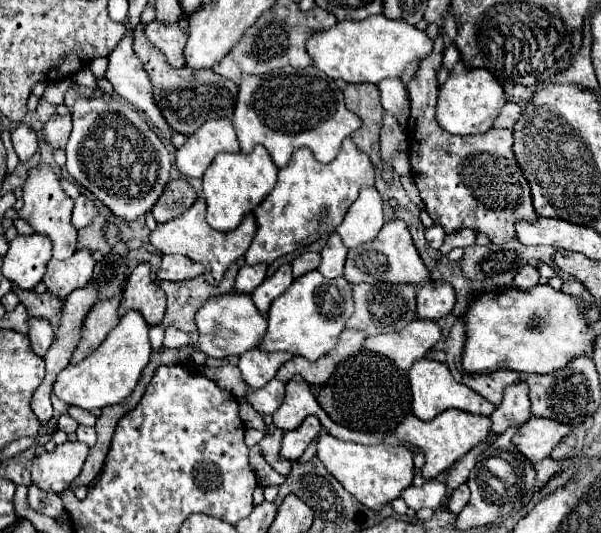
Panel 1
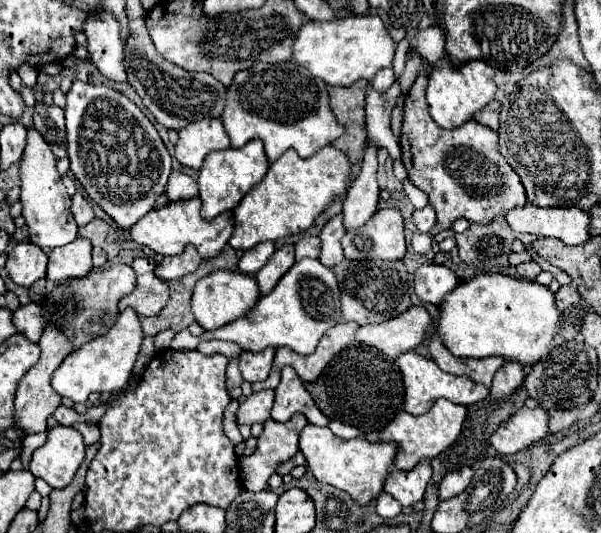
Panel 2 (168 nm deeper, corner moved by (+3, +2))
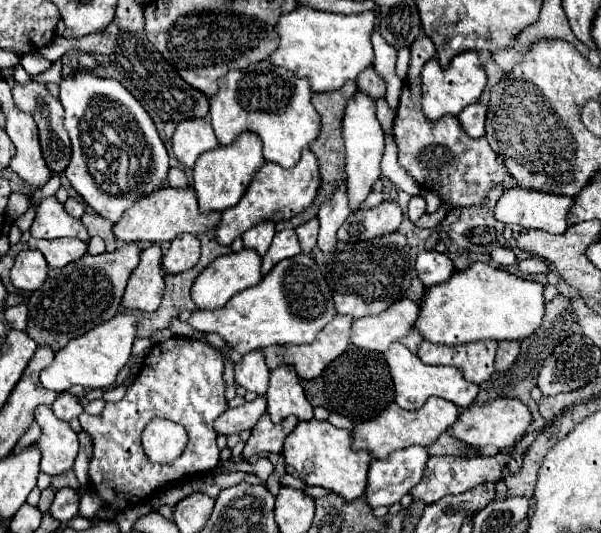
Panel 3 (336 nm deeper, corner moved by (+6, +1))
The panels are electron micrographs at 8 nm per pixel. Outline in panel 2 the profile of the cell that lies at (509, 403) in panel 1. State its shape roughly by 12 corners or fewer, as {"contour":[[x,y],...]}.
{"contour":[[506,363],[494,377],[490,395],[502,401],[524,383],[518,363]]}

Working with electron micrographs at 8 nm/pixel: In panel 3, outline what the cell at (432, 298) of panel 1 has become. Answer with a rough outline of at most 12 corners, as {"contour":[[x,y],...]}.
{"contour":[[435,250],[417,256],[419,280],[425,288],[453,274],[451,260]]}

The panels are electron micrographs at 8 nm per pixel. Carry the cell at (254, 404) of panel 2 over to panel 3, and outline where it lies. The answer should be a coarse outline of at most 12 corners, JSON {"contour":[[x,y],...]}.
{"contour":[[265,398],[227,408],[215,422],[217,434],[251,430],[267,410]]}

